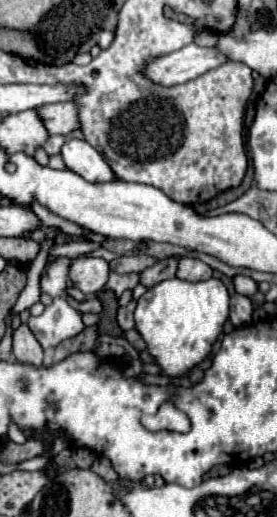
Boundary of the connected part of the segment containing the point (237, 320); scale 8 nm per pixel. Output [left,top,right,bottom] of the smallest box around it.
[229,294,253,328]

